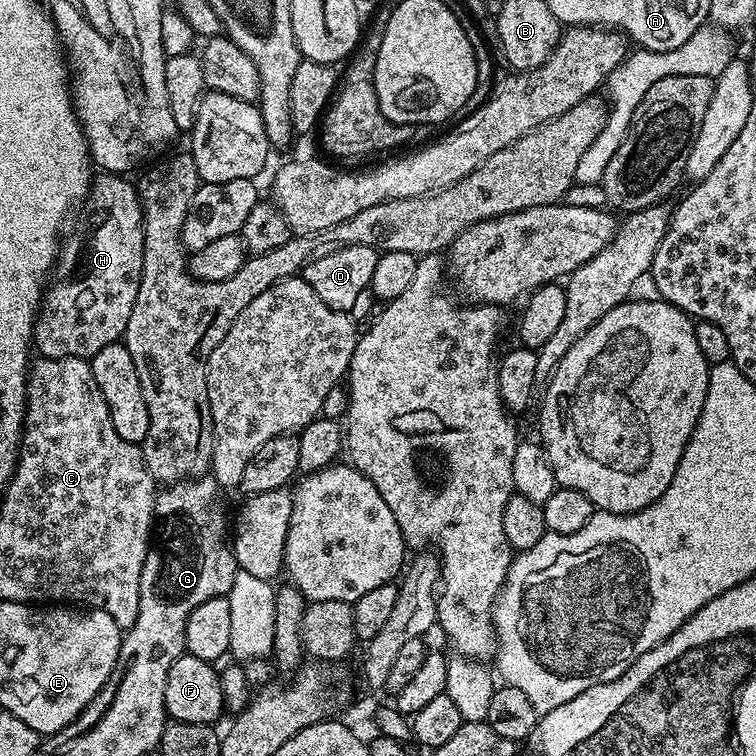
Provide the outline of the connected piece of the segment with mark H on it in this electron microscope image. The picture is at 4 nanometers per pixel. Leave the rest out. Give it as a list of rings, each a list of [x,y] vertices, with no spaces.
[[[97,175],[82,204],[84,217],[73,226],[69,236],[67,233],[63,237],[54,271],[42,292],[40,311],[36,314],[36,325],[32,331],[35,351],[40,352],[45,360],[78,358],[91,361],[102,346],[117,343],[124,335],[126,322],[130,322],[130,310],[134,310],[134,298],[138,298],[142,278],[144,211],[137,185],[126,179],[123,175]]]

